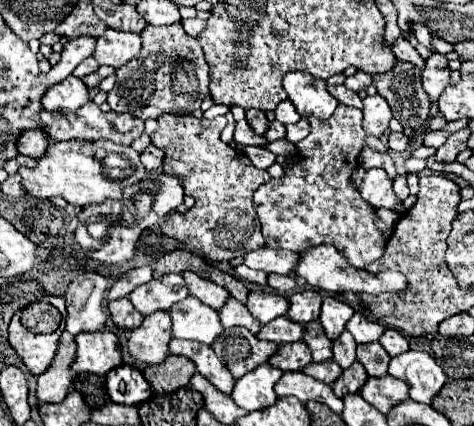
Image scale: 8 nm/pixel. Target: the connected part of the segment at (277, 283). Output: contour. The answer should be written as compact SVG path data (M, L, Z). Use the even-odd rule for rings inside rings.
M268 275L268 285L278 291L278 293L286 293L286 291L292 291L296 287L296 281L292 275Z

